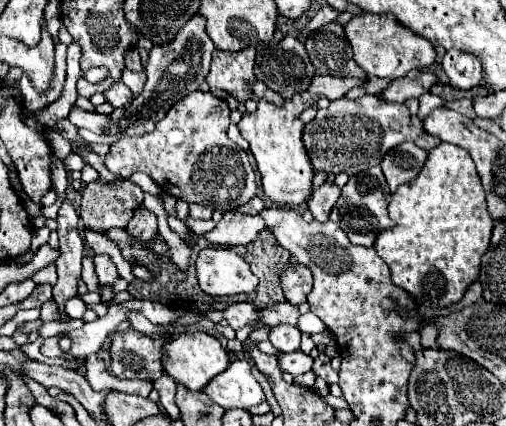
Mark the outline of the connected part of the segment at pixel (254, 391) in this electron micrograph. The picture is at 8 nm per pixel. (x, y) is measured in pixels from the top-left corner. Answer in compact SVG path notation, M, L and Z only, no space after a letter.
M245 359L233 361L227 371L213 379L213 383L207 383L203 393L223 409L249 409L265 401L265 393L251 375L251 365Z

